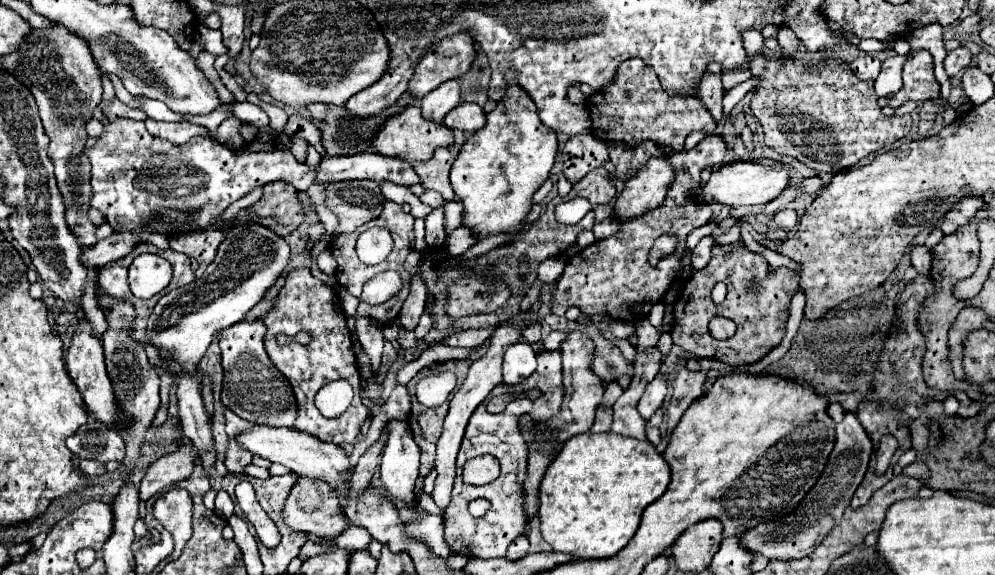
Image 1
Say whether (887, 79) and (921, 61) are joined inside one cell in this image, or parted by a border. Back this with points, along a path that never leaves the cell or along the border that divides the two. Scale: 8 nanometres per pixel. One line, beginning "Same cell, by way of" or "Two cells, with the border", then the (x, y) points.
Two cells, with the border (889, 97), (899, 92), (900, 88), (902, 88), (902, 72), (904, 64), (906, 64), (909, 57)

